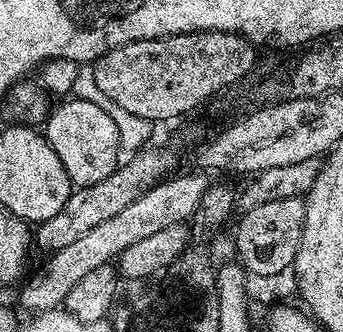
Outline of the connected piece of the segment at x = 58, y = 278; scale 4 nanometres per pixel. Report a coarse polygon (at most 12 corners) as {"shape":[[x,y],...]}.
{"shape":[[201,172],[167,176],[124,211],[49,254],[21,286],[37,315],[132,243],[189,222]]}

